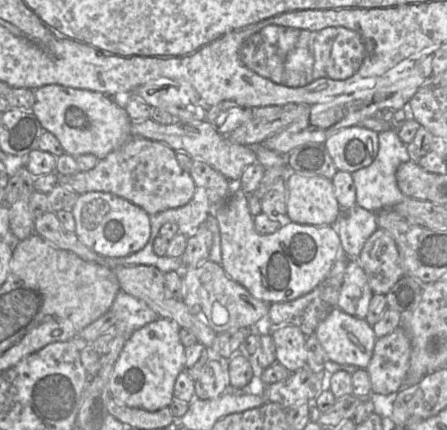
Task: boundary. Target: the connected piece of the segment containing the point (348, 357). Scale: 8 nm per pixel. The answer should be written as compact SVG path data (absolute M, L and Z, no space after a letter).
M335 307L314 334L324 349L326 359L339 365L368 367L377 338L373 326L365 318L349 315Z

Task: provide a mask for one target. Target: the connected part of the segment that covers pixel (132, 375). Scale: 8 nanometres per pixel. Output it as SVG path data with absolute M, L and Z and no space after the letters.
M159 317L127 339L109 379L109 394L114 401L149 412L169 407L174 399L176 378L183 371L185 363L185 347L179 330L175 322Z

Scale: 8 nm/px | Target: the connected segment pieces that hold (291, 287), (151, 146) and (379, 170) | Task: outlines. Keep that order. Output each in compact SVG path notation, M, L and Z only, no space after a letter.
M241 188L233 190L232 195L225 202L225 204L215 213L215 217L218 220L220 236L221 236L221 252L222 252L222 263L226 274L234 281L246 288L249 293L258 300L262 300L267 304L286 302L295 300L310 291L312 291L317 285L319 285L329 274L333 264L341 254L341 241L336 232L335 228L331 225L306 225L295 222L283 223L283 226L272 234L259 234L254 227L253 216L250 213L248 206L248 194L246 194Z
M131 137L124 144L100 159L94 168L74 174L58 174L58 184L68 186L78 194L91 191L109 192L141 207L149 215L186 205L193 197L195 183L190 173L179 165L175 151L169 146L142 137Z
M396 129L378 133L378 137L379 150L375 160L369 166L351 173L356 188L356 205L375 213L393 207L406 197L397 185L396 171L402 163L411 160L407 145L399 138Z

